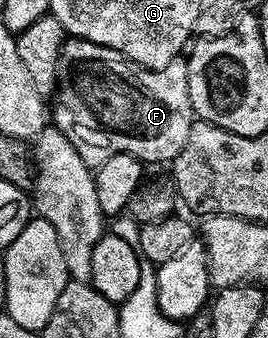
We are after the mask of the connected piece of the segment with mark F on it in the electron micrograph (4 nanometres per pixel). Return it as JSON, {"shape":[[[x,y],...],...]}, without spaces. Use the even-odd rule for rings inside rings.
{"shape":[[[75,38],[65,39],[64,49],[60,51],[55,100],[56,105],[50,108],[51,123],[72,140],[78,154],[82,154],[82,162],[86,162],[93,170],[106,162],[106,158],[119,152],[134,154],[148,166],[167,165],[176,159],[182,146],[186,146],[186,138],[190,138],[190,126],[194,119],[187,59],[171,60],[165,68],[144,68],[138,62],[127,60],[118,50]]]}

